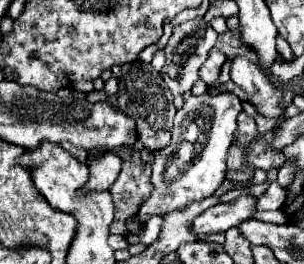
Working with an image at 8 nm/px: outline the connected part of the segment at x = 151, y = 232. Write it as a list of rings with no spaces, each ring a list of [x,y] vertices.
[[[151,217],[144,230],[140,234],[129,234],[126,237],[128,244],[143,243],[145,246],[150,245],[159,237],[162,228],[162,222],[163,219],[161,217]]]

